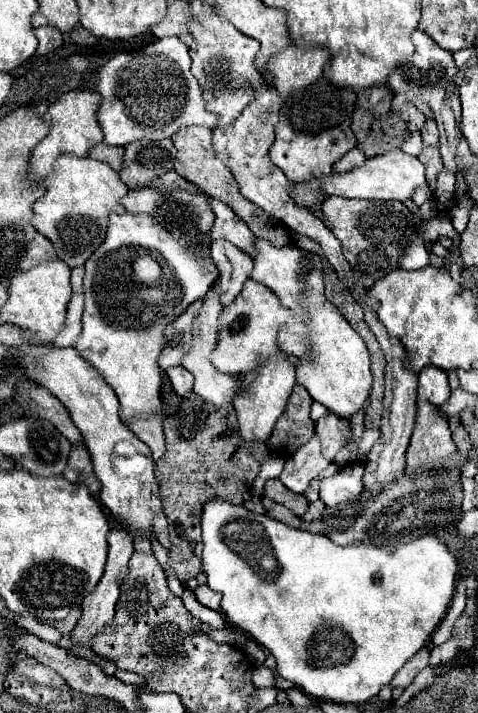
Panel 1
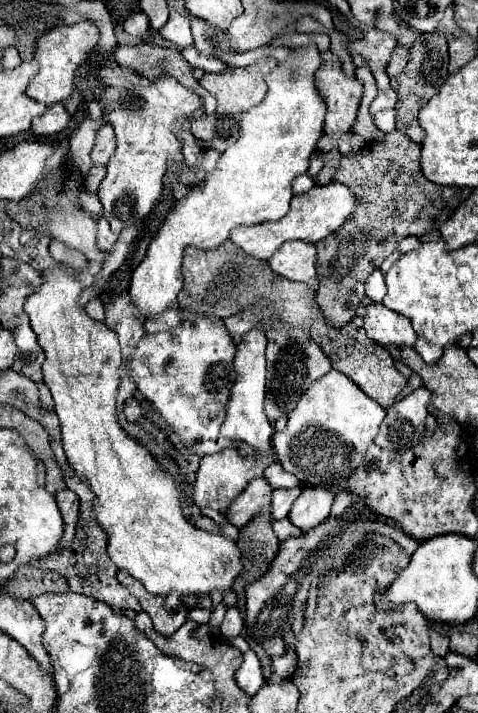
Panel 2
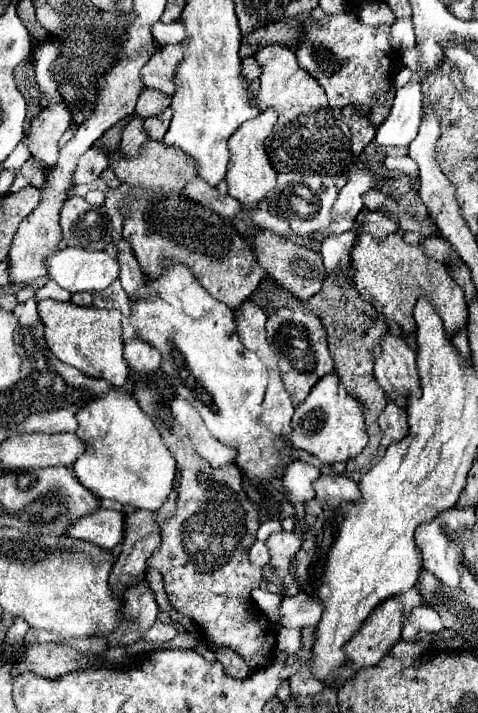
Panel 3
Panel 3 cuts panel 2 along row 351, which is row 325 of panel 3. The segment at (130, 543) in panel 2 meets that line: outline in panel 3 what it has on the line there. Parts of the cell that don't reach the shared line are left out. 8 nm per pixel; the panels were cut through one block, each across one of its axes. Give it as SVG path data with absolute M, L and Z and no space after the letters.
M42 300L38 302L38 314L44 324L46 344L58 360L78 368L86 376L104 378L116 388L124 386L128 378L128 364L122 358L122 316L118 310L100 310L92 306L84 308L74 306L72 302Z

